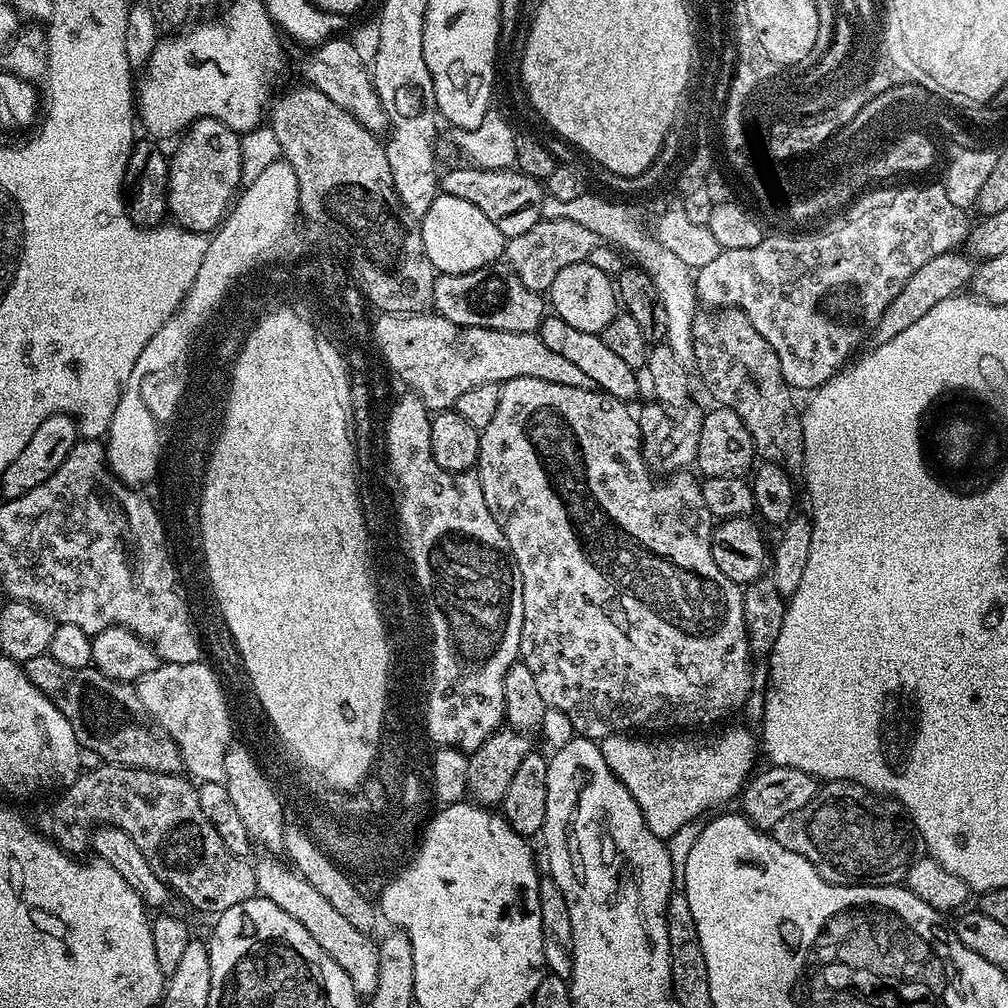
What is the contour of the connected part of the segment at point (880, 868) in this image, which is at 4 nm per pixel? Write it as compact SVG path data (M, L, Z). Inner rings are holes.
M829 780L814 794L814 798L810 798L810 802L806 802L806 806L794 810L794 814L786 814L786 818L782 818L782 822L778 822L778 826L774 829L776 841L782 846L786 846L786 850L794 850L794 854L802 854L802 858L806 858L806 862L810 862L810 866L814 866L814 870L818 870L818 874L822 878L826 878L826 882L831 884L894 884L899 885L901 881L907 877L910 866L918 859L918 851L922 841L917 833L911 816L904 811L901 804L895 802L889 803L889 808L880 809L872 800L867 788L863 788L860 784L851 784L849 780Z

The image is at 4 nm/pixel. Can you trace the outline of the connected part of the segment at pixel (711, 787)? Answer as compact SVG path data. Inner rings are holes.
M728 728L725 730L725 732L714 733L713 736L696 736L696 735L700 735L700 734L668 734L668 735L665 735L663 738L649 738L647 735L644 735L644 734L629 734L626 732L616 732L613 734L613 736L607 736L606 739L599 741L599 746L600 746L600 749L602 750L602 758L606 758L606 766L610 766L610 770L612 771L612 773L614 773L617 776L617 778L620 779L620 781L622 782L622 786L626 786L626 790L630 790L630 794L634 798L634 802L638 802L638 810L642 810L642 818L646 818L646 826L650 826L650 830L652 831L652 833L654 833L654 835L657 838L665 842L668 841L670 837L673 836L673 834L675 834L675 832L677 832L678 830L682 830L682 826L686 826L687 824L689 824L690 822L694 822L695 820L700 820L701 817L703 817L702 815L703 812L709 811L708 813L711 813L713 810L716 810L716 809L711 810L711 808L718 807L719 804L722 804L726 800L730 799L731 796L732 796L732 799L734 797L737 797L740 794L741 790L743 789L744 785L748 783L750 777L753 775L754 769L757 767L757 765L755 766L755 764L756 764L756 748L758 752L758 740L757 740L757 737L755 740L755 738L752 737L751 734L748 733L746 729Z

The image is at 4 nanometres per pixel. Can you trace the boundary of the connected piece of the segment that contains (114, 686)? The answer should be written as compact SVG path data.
M47 654L38 658L30 658L23 661L22 667L26 678L62 710L62 718L70 722L74 730L74 738L78 738L81 749L85 752L93 752L100 756L105 764L121 764L127 768L141 768L151 772L175 772L179 773L184 767L178 746L170 737L160 729L160 725L152 719L152 715L142 706L140 695L136 693L135 687L131 683L106 678L94 667L71 668L62 666L62 662L54 662L54 658Z

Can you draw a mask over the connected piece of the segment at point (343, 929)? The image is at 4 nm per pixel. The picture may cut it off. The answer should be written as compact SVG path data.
M264 854L260 861L255 861L257 893L274 902L274 906L286 910L290 918L298 918L298 922L302 922L302 926L310 930L318 946L322 946L322 950L326 950L326 954L330 954L330 958L334 958L334 962L338 962L338 966L346 970L357 996L371 996L374 986L378 986L380 949L377 941L372 941L373 937L369 933L358 930L342 914L338 914L338 910L334 910L334 906L330 906L330 902L326 902L326 898L322 898L322 894L318 894L318 890L314 890L314 886L310 886L310 882L306 882L306 878L302 878L295 868L283 859L276 859L280 858Z

